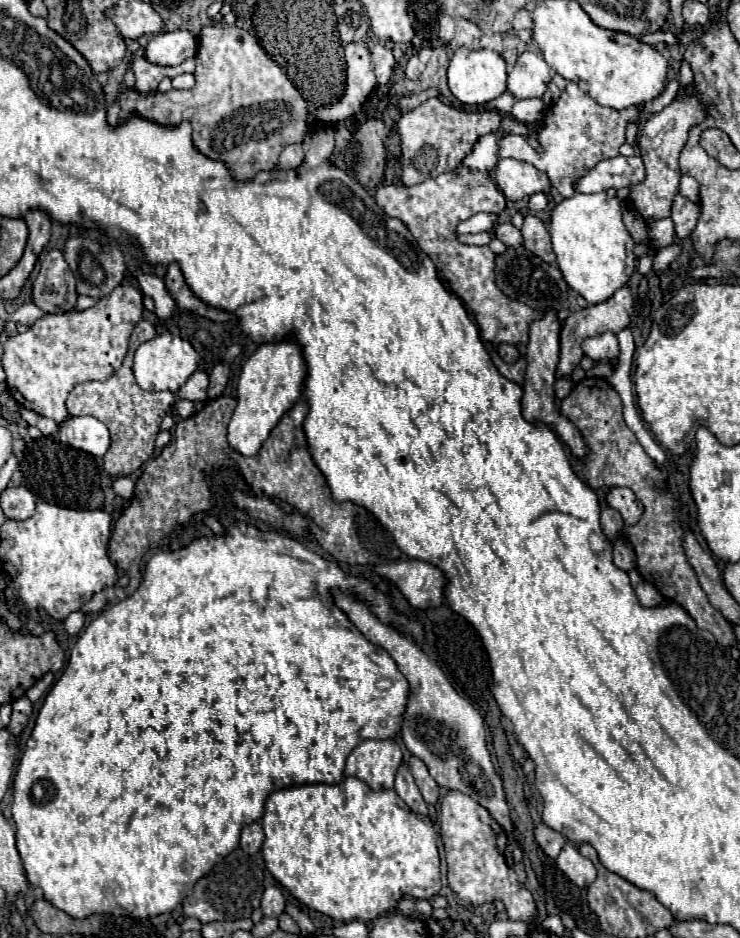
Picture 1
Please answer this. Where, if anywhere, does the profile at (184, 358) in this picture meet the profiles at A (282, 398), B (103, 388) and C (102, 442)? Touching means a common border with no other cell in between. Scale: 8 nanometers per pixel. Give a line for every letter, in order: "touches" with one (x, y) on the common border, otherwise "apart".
A: apart
B: touches (134, 375)
C: apart

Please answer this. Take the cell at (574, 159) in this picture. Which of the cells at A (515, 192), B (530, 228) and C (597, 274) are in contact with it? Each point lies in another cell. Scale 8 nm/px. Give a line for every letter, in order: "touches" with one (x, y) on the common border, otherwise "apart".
A: touches (544, 172)
B: apart
C: touches (569, 196)

